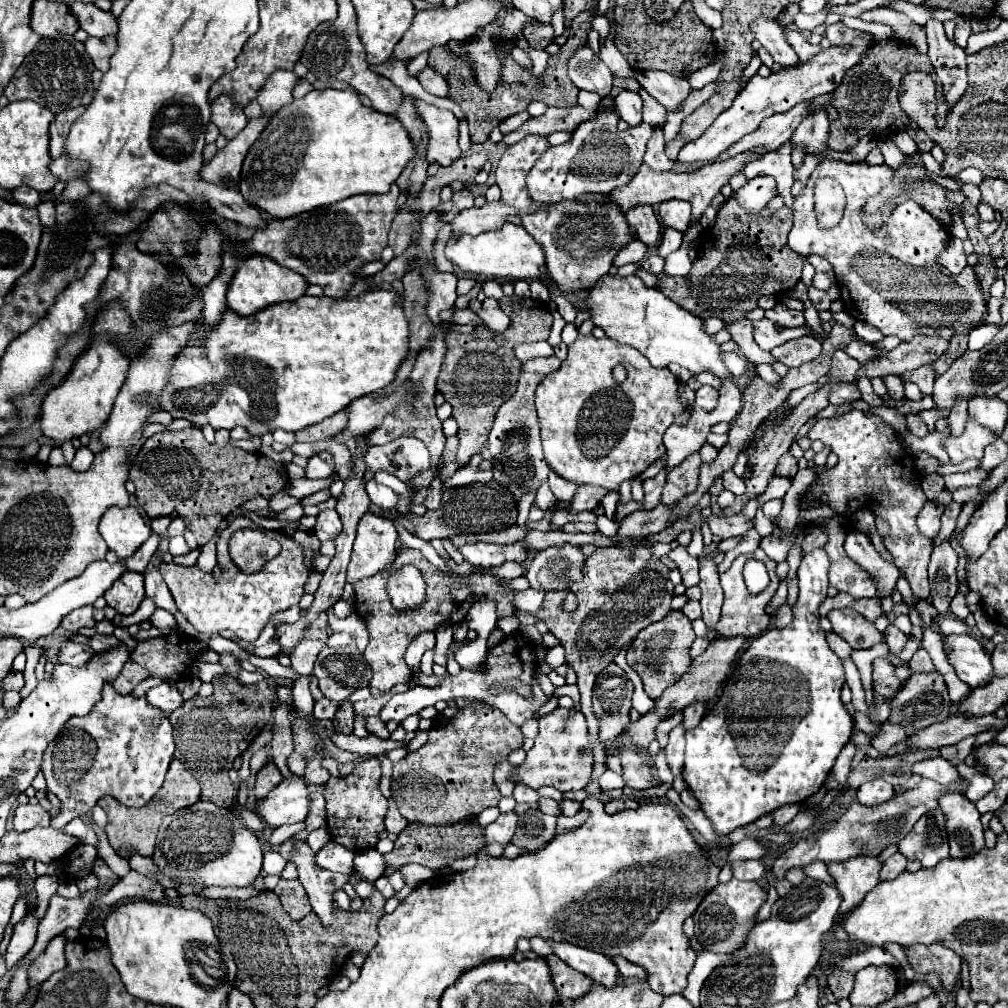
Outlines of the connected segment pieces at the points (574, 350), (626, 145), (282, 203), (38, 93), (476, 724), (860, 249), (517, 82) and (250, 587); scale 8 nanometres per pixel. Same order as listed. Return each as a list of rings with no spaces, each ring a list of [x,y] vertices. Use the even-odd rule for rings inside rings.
[[[579,335],[575,343],[569,345],[567,359],[561,363],[559,371],[547,375],[537,385],[535,393],[541,441],[549,467],[573,483],[619,489],[623,481],[641,475],[649,465],[665,455],[665,445],[661,439],[669,425],[687,423],[689,407],[679,399],[679,385],[679,379],[667,367],[651,367],[651,363],[643,359],[637,349],[619,345],[607,337],[595,339],[593,335]],[[617,363],[627,369],[627,379],[623,383],[615,383],[611,373]]]
[[[599,109],[595,121],[587,121],[573,131],[573,139],[569,143],[549,147],[527,175],[531,197],[541,203],[551,203],[573,199],[583,193],[611,193],[613,189],[627,185],[643,163],[645,143],[649,141],[653,127],[643,123],[641,127],[619,131],[617,121],[619,115],[615,111]]]
[[[351,87],[323,91],[313,89],[303,99],[293,99],[291,105],[281,107],[259,135],[259,141],[251,145],[243,161],[239,191],[243,193],[245,201],[255,205],[259,211],[265,211],[277,219],[285,219],[353,195],[387,193],[413,157],[415,145],[395,115],[379,113],[361,105],[359,93],[355,93]]]
[[[63,35],[57,39],[41,39],[37,47],[25,57],[23,65],[15,71],[9,85],[5,87],[5,97],[9,101],[21,101],[21,99],[33,99],[39,105],[51,109],[53,113],[89,105],[89,101],[95,95],[91,73],[93,73],[91,57],[85,51],[85,45],[79,43],[73,35]]]
[[[467,703],[459,707],[457,713],[441,727],[433,727],[429,731],[427,743],[413,753],[407,753],[405,759],[395,763],[393,767],[393,785],[391,795],[401,811],[401,815],[411,823],[425,825],[453,825],[467,817],[479,815],[487,807],[495,807],[501,799],[501,793],[493,781],[493,767],[499,761],[505,761],[511,751],[523,747],[523,733],[515,727],[507,717],[485,703]]]
[[[823,159],[817,165],[817,169],[813,171],[813,175],[809,177],[806,187],[794,198],[793,229],[789,233],[789,245],[799,255],[813,255],[815,253],[815,255],[825,257],[833,265],[835,279],[837,279],[839,289],[841,289],[841,299],[845,303],[845,311],[849,309],[851,317],[881,329],[885,335],[897,335],[901,341],[915,337],[915,333],[939,333],[941,337],[951,339],[955,333],[961,333],[961,313],[965,315],[963,325],[977,323],[977,321],[985,319],[987,295],[981,291],[977,277],[973,273],[973,267],[965,267],[965,271],[959,273],[959,277],[957,275],[951,277],[951,273],[947,273],[935,261],[935,257],[939,257],[939,253],[947,247],[949,233],[935,217],[931,217],[929,213],[919,209],[919,205],[915,205],[915,201],[901,203],[893,211],[893,215],[889,217],[885,231],[869,231],[863,225],[861,211],[863,211],[865,201],[871,195],[879,193],[883,189],[883,185],[887,185],[887,181],[891,181],[891,173],[893,173],[893,169],[889,169],[885,163],[883,165],[867,165],[865,161],[843,163],[843,161]],[[819,177],[831,177],[831,179],[839,181],[843,185],[843,191],[847,197],[847,205],[845,205],[845,213],[843,213],[841,223],[829,231],[819,231],[817,219],[815,219],[813,189]]]
[[[583,11],[583,13],[579,13],[571,21],[571,25],[569,25],[569,39],[567,39],[567,43],[561,47],[561,51],[557,55],[551,55],[549,67],[547,67],[545,75],[541,77],[541,81],[535,79],[531,75],[531,71],[525,71],[521,65],[517,65],[513,57],[507,57],[505,67],[503,67],[503,77],[499,81],[499,89],[495,89],[493,95],[485,95],[483,89],[479,89],[479,85],[475,85],[471,67],[467,65],[467,61],[453,57],[453,53],[447,51],[445,47],[433,47],[429,51],[429,65],[447,79],[449,91],[451,91],[451,99],[463,109],[463,113],[465,113],[465,117],[469,121],[469,133],[471,133],[471,141],[473,143],[485,143],[489,139],[489,133],[493,131],[495,125],[499,125],[509,115],[525,111],[529,107],[529,103],[533,103],[533,101],[543,101],[549,107],[571,107],[571,105],[577,105],[579,89],[567,77],[567,63],[569,63],[569,57],[579,47],[589,45],[589,31],[591,31],[593,17],[595,17],[595,11]]]
[[[237,515],[235,521],[217,539],[217,561],[227,561],[223,565],[223,573],[219,577],[213,577],[211,573],[203,573],[195,565],[185,567],[185,565],[177,565],[177,563],[161,563],[159,571],[179,607],[179,611],[199,633],[211,635],[211,633],[229,629],[237,635],[237,639],[241,639],[245,643],[253,643],[261,635],[263,627],[267,625],[267,621],[273,613],[285,611],[299,603],[299,599],[305,593],[303,587],[305,587],[307,577],[313,567],[305,563],[303,547],[299,543],[295,543],[291,537],[287,537],[281,531],[267,531],[269,535],[279,539],[279,543],[283,547],[281,553],[277,557],[273,557],[271,561],[267,561],[261,567],[261,571],[257,571],[255,575],[241,573],[239,567],[229,557],[229,537],[241,527],[257,529],[257,525],[251,519]]]

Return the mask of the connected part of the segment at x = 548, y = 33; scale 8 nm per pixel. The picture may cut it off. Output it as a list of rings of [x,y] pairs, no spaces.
[[[543,23],[531,25],[531,29],[527,29],[525,33],[525,39],[533,49],[545,49],[553,39],[553,29],[551,25],[543,25]]]

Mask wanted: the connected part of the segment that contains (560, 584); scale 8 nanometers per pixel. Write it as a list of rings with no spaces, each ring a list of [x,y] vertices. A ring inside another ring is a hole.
[[[563,545],[539,551],[529,563],[525,577],[533,589],[563,589],[567,581],[579,579],[579,569],[583,565],[583,555],[579,547]]]

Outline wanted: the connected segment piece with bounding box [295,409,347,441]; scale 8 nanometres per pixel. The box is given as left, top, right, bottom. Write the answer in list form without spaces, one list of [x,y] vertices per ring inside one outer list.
[[[347,409],[327,417],[321,423],[315,423],[315,425],[311,425],[311,427],[295,433],[295,435],[297,435],[297,441],[319,441],[319,439],[333,437],[335,433],[343,431],[345,427],[347,427]]]

